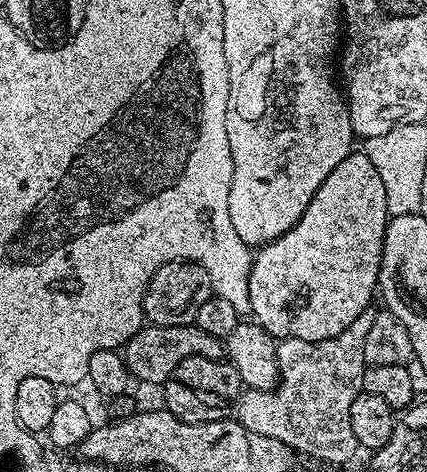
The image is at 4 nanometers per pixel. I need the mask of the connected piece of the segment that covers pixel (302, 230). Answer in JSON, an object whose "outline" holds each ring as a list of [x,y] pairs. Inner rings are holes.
{"outline":[[[363,151],[350,152],[343,163],[323,179],[300,219],[284,235],[256,250],[249,272],[247,306],[248,312],[253,312],[252,320],[274,339],[294,337],[303,341],[326,341],[347,331],[364,309],[374,304],[389,219],[387,194],[375,166]]]}

